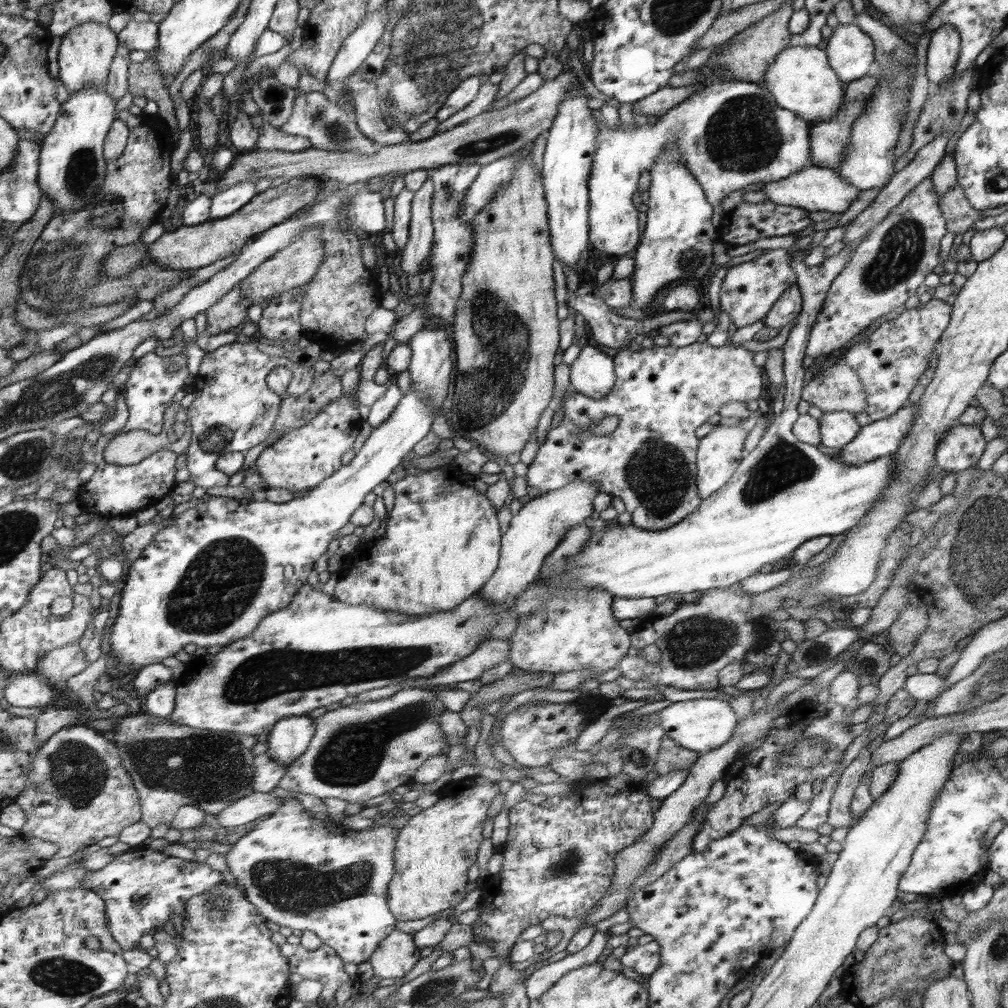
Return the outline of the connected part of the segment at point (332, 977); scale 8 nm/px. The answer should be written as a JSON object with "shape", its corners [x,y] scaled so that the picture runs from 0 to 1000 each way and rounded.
{"shape":[[[319,936],[313,943],[306,943],[300,937],[294,938],[293,947],[287,952],[290,964],[294,964],[304,972],[319,974],[319,986],[315,992],[319,999],[332,998],[332,983],[347,968],[341,963],[340,953],[333,943],[323,936]]]}

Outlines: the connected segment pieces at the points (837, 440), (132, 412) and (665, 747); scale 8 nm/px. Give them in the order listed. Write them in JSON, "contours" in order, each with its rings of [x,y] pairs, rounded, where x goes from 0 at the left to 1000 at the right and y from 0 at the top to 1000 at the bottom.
{"contours":[[[[839,408],[817,410],[813,421],[814,439],[831,446],[841,442],[855,427],[847,411]]],[[[149,349],[134,358],[133,366],[122,384],[125,385],[124,399],[128,414],[125,422],[117,429],[141,426],[149,431],[158,431],[162,427],[165,405],[175,401],[175,393],[179,393],[179,389],[188,388],[191,381],[190,365],[186,364],[187,357],[190,357],[190,353],[179,353],[179,361],[183,361],[183,365],[172,370],[167,368],[170,361],[168,353],[156,353],[154,349]]],[[[660,730],[653,746],[649,769],[659,769],[669,763],[684,763],[693,750],[692,746],[682,744]]]]}

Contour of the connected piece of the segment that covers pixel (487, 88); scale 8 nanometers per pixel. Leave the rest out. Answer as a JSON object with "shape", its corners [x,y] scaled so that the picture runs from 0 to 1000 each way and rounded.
{"shape":[[[486,80],[481,83],[477,83],[474,93],[472,93],[472,97],[470,97],[470,99],[468,99],[468,101],[466,101],[460,109],[456,109],[456,111],[452,111],[452,113],[446,115],[444,119],[437,121],[433,127],[433,131],[438,132],[442,129],[446,129],[465,117],[483,110],[484,106],[489,102],[490,96],[493,94],[494,89],[495,84],[489,83]]]}

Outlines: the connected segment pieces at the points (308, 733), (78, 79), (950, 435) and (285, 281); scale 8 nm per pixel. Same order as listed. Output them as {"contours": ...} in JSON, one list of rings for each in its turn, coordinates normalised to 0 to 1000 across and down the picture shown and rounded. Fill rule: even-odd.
{"contours":[[[[306,709],[286,710],[266,730],[266,745],[275,758],[290,758],[305,746],[313,730],[313,714]]],[[[95,21],[83,23],[71,28],[61,38],[58,50],[58,63],[60,79],[63,81],[69,94],[91,86],[104,86],[107,74],[110,73],[110,63],[117,54],[118,39],[115,32],[106,24]]],[[[944,423],[929,442],[929,460],[934,466],[947,469],[961,465],[968,462],[978,439],[972,423]]],[[[321,225],[303,227],[285,246],[279,247],[272,252],[265,260],[258,262],[245,276],[234,282],[233,286],[226,289],[220,296],[206,306],[204,319],[204,332],[212,333],[226,329],[232,323],[238,323],[244,319],[244,308],[252,302],[260,302],[264,298],[271,298],[280,290],[288,286],[302,285],[309,281],[315,272],[320,258],[320,239],[316,238],[316,228]]]]}

